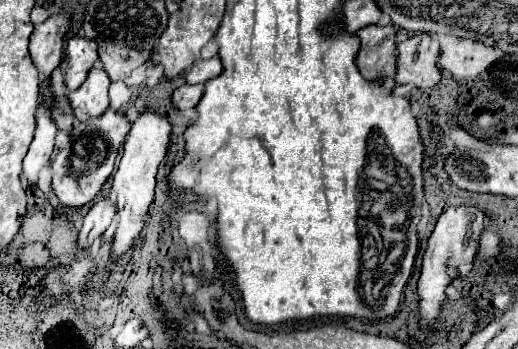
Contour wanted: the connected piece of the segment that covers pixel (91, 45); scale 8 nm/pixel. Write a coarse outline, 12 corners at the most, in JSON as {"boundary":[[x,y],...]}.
{"boundary":[[67,38],[65,82],[77,90],[97,62],[97,42]]}

